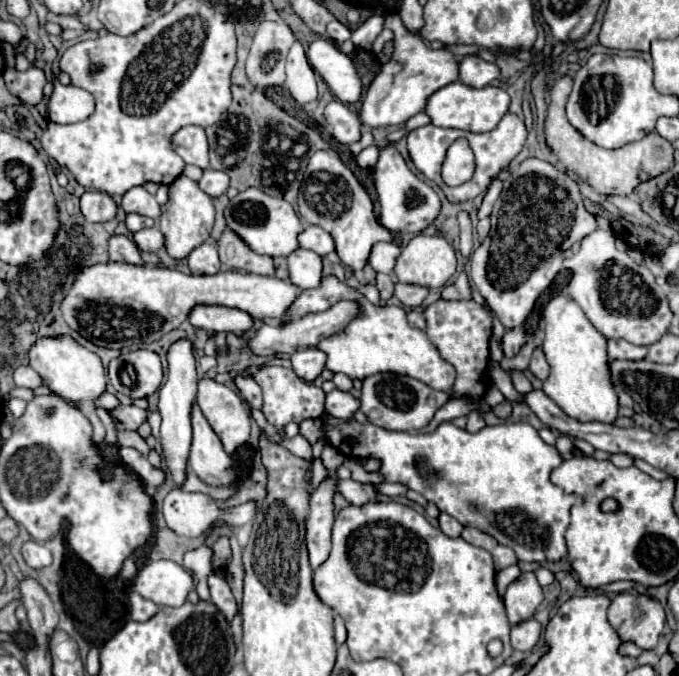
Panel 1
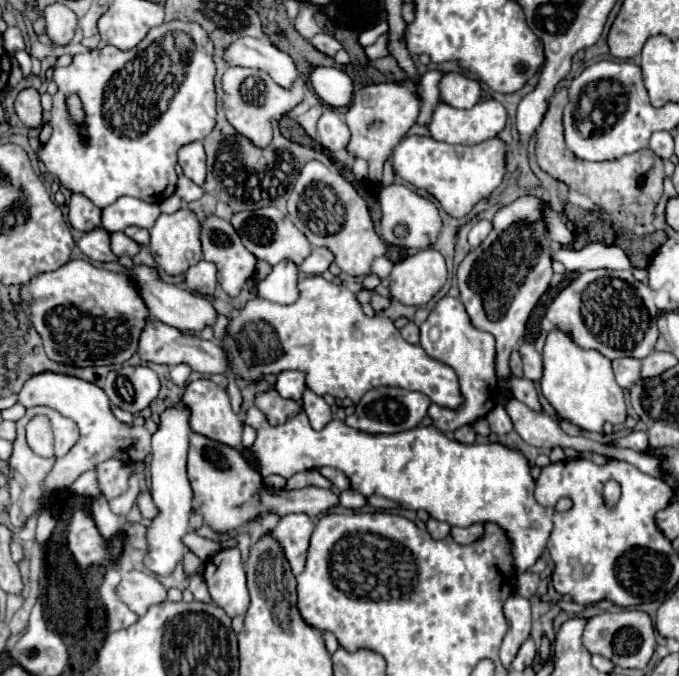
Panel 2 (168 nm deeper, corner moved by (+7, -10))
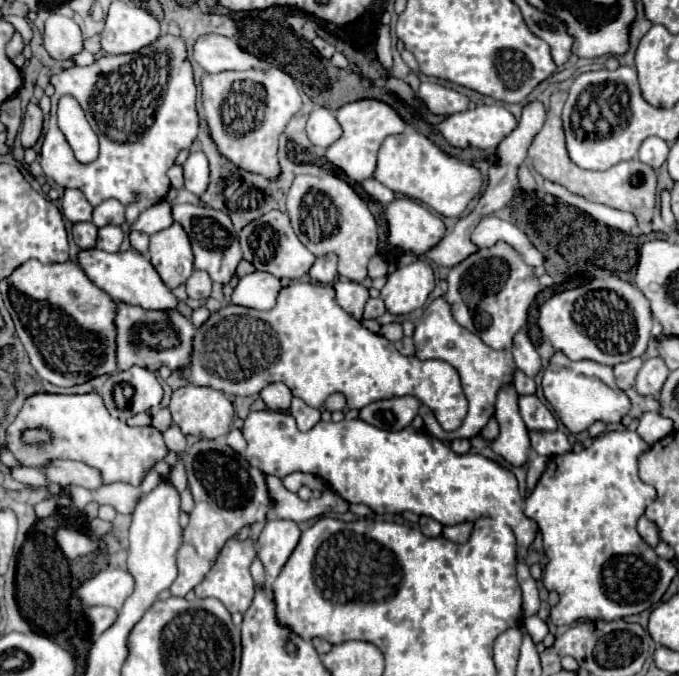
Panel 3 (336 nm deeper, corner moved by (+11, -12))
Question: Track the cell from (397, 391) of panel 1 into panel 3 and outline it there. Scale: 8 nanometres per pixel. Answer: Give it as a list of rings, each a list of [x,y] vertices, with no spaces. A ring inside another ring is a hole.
[[[400,396],[370,402],[360,410],[360,420],[382,430],[404,430],[418,414],[420,400],[414,396]]]

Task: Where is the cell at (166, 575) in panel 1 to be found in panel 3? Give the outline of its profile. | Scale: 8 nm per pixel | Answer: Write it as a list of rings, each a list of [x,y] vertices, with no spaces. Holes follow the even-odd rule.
[[[106,568],[78,588],[84,606],[110,606],[120,610],[134,592],[134,578],[126,570]]]

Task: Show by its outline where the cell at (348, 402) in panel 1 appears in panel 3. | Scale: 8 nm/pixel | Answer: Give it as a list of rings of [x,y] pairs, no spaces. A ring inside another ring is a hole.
[[[294,398],[294,400],[292,400],[290,414],[296,418],[298,428],[300,428],[302,432],[308,432],[312,426],[316,426],[316,424],[320,422],[320,410],[308,406],[308,404],[306,404],[304,400],[300,400],[300,398]]]

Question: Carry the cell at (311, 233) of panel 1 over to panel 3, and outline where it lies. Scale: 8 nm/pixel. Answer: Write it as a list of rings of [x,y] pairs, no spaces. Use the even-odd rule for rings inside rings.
[[[326,254],[316,258],[314,266],[310,268],[310,278],[314,282],[334,282],[336,280],[336,256],[334,254]]]

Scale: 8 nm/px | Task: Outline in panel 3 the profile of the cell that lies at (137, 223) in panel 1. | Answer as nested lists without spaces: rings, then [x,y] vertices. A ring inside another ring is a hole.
[[[130,232],[130,244],[136,252],[146,254],[148,252],[148,234],[144,232]]]

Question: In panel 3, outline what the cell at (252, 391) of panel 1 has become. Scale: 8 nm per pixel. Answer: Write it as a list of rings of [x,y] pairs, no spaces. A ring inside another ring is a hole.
[[[264,410],[264,412],[248,414],[242,426],[242,434],[248,442],[248,448],[244,452],[246,460],[254,468],[260,468],[264,474],[278,476],[278,478],[292,472],[318,474],[344,500],[362,502],[370,506],[376,514],[416,512],[420,516],[430,516],[438,520],[442,526],[476,522],[478,518],[484,518],[484,516],[494,518],[494,520],[504,520],[516,536],[518,560],[526,558],[528,548],[538,534],[538,524],[522,512],[524,500],[518,492],[518,480],[508,468],[480,454],[472,454],[472,452],[456,454],[452,452],[452,448],[442,444],[438,438],[434,438],[426,430],[416,430],[414,426],[408,426],[400,432],[388,432],[388,430],[380,430],[376,426],[364,424],[360,418],[356,418],[356,420],[340,420],[340,422],[318,422],[312,430],[300,432],[296,428],[296,420],[292,414]]]

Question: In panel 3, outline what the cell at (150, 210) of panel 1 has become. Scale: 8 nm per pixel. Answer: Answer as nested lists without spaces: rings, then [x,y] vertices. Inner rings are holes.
[[[106,200],[100,206],[94,208],[94,218],[92,224],[96,224],[98,228],[114,224],[114,226],[122,226],[126,222],[124,216],[124,206],[118,200]]]

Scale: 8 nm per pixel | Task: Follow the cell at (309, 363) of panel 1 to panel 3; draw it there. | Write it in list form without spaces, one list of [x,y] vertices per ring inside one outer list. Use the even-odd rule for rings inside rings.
[[[274,382],[268,388],[264,388],[260,392],[260,398],[266,402],[266,406],[270,410],[288,410],[288,404],[292,402],[292,392],[284,382]]]

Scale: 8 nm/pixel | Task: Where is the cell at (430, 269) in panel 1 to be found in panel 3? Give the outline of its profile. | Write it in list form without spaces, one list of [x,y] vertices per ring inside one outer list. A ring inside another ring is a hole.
[[[414,260],[412,264],[398,266],[382,288],[382,300],[392,314],[408,314],[422,308],[430,292],[434,290],[434,270],[426,260]]]

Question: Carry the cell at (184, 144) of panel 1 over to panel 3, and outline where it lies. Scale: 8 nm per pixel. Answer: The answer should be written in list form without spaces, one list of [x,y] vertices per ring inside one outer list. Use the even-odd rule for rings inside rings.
[[[190,152],[188,160],[182,164],[184,188],[202,196],[208,186],[208,160],[204,152]]]

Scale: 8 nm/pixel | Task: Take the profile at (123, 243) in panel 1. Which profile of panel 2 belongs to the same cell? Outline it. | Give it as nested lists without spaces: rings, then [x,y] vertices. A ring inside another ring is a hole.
[[[94,228],[94,230],[86,232],[78,240],[78,246],[90,260],[102,260],[102,262],[118,260],[110,250],[110,234],[104,228]]]

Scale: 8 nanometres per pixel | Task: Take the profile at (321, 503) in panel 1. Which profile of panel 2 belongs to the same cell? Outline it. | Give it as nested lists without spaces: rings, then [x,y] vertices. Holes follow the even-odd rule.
[[[306,514],[282,516],[276,528],[272,530],[272,536],[276,538],[276,542],[280,542],[280,548],[284,550],[284,556],[294,576],[298,576],[304,570],[312,530],[314,530],[314,522]]]

